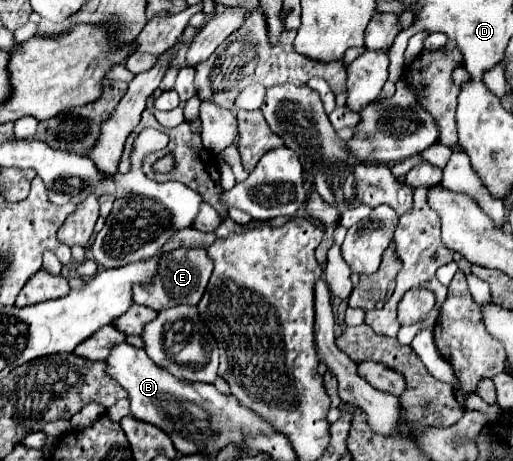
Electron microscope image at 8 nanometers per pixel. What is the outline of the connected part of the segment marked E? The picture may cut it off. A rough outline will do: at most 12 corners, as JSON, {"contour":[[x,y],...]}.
{"contour":[[176,249],[134,303],[196,305],[212,275],[204,249]]}

